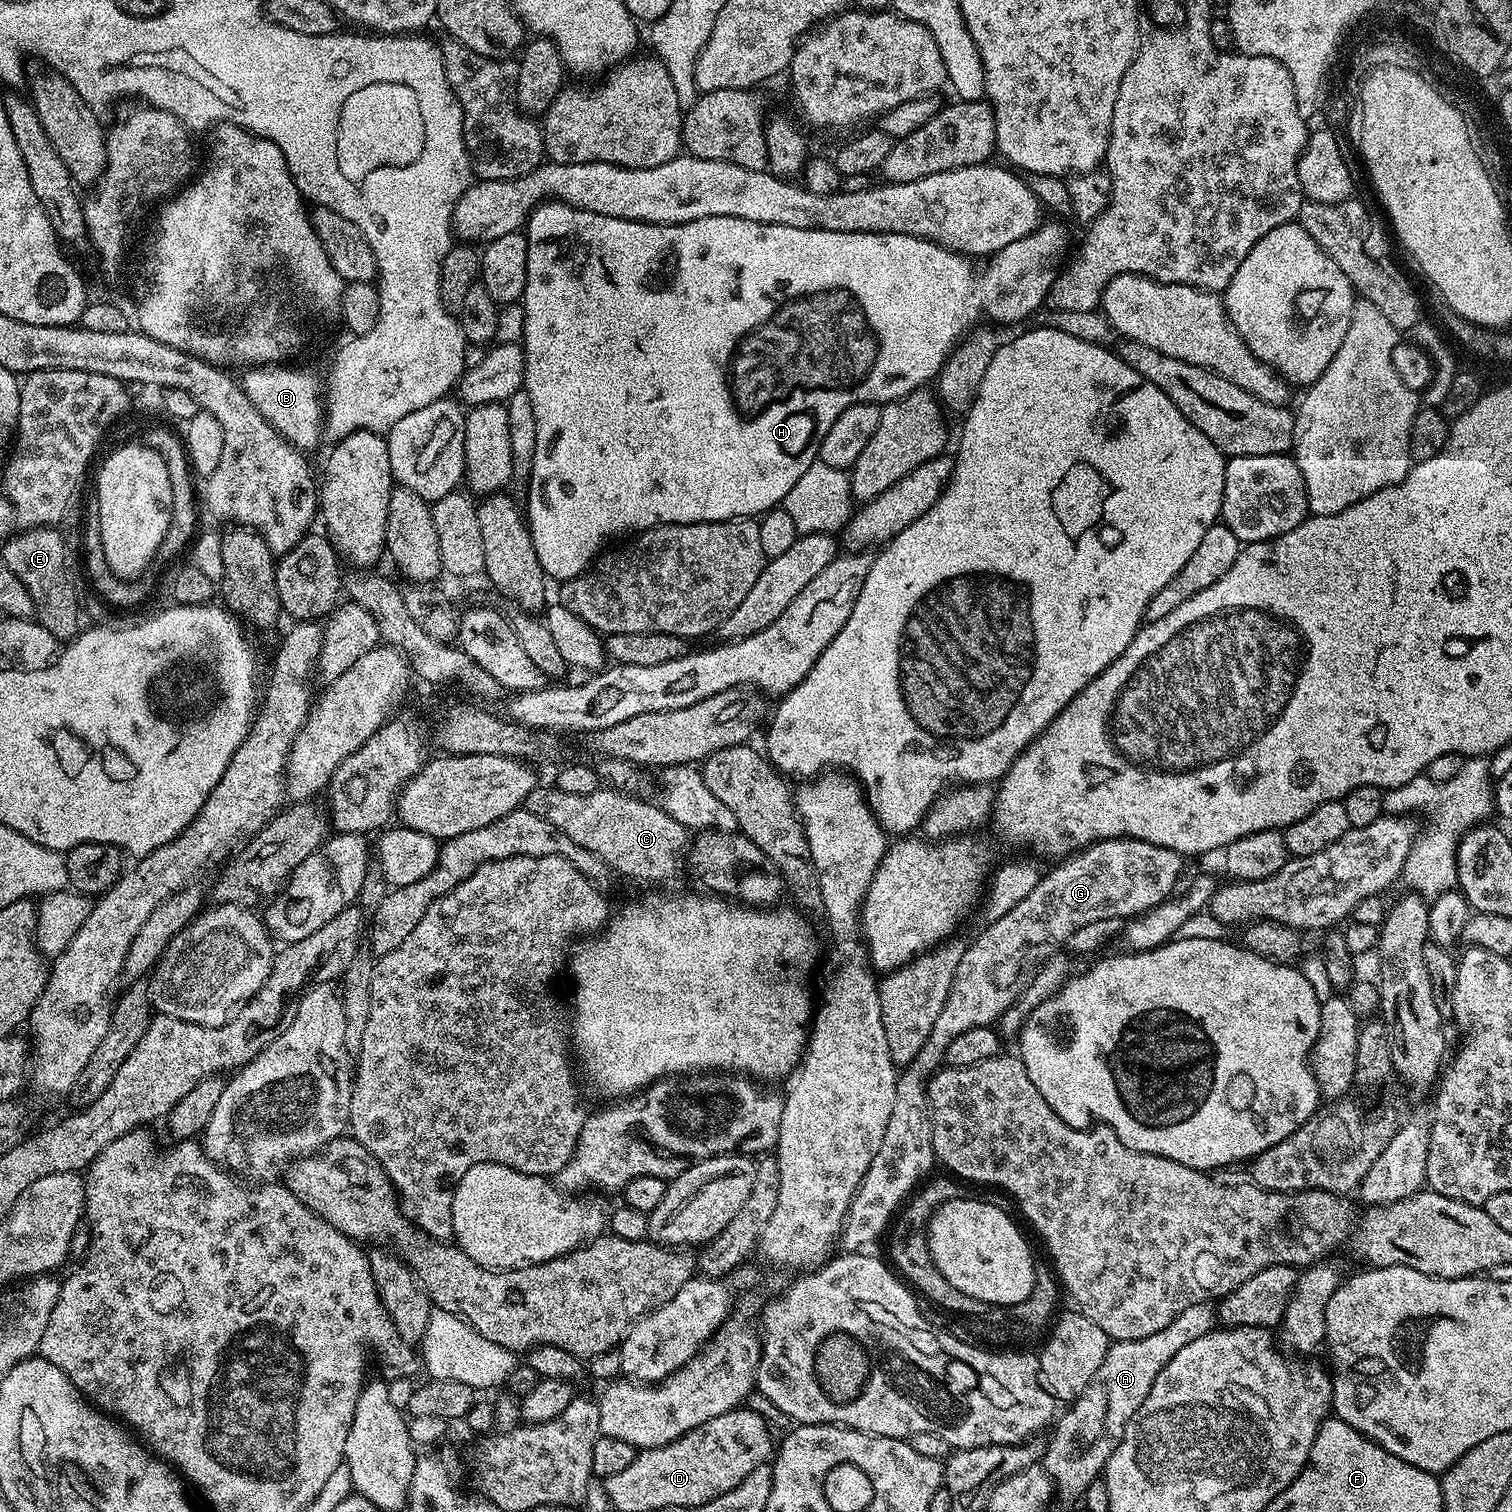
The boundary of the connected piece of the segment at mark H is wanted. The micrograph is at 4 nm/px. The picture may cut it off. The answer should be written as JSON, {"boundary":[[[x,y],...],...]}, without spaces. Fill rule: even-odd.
{"boundary":[[[545,200],[545,201],[544,201],[544,203],[543,203],[543,204],[540,204],[540,205],[539,205],[539,206],[537,206],[537,208],[536,208],[536,209],[535,209],[535,210],[533,210],[533,211],[532,211],[532,212],[531,212],[531,213],[530,213],[530,214],[529,214],[529,215],[528,215],[528,223],[527,223],[527,225],[526,225],[526,235],[527,235],[527,237],[528,237],[528,253],[527,253],[527,254],[526,254],[526,286],[525,286],[525,287],[524,287],[524,295],[523,295],[523,297],[522,297],[522,303],[523,303],[523,306],[524,306],[524,338],[523,338],[523,341],[522,341],[522,347],[523,347],[523,350],[524,350],[524,387],[523,387],[523,391],[526,391],[526,392],[528,392],[528,393],[529,393],[529,394],[530,394],[530,403],[532,403],[532,405],[533,405],[533,406],[534,406],[534,422],[538,422],[538,442],[537,442],[537,443],[536,443],[536,445],[535,445],[535,446],[534,446],[534,458],[533,458],[533,459],[532,459],[532,475],[531,475],[531,476],[529,476],[529,477],[527,477],[527,480],[526,480],[526,484],[528,484],[528,508],[527,508],[527,504],[526,504],[526,519],[527,519],[527,522],[528,522],[528,529],[529,529],[529,530],[530,530],[530,534],[531,534],[531,535],[532,535],[532,541],[533,541],[533,542],[534,542],[534,550],[538,550],[538,562],[539,562],[539,563],[540,563],[540,565],[541,565],[541,566],[542,566],[542,570],[543,570],[543,571],[544,571],[544,574],[545,574],[545,577],[548,577],[548,578],[551,578],[551,579],[552,579],[552,576],[553,576],[553,578],[554,578],[554,579],[556,579],[556,582],[563,582],[563,581],[565,581],[565,580],[573,580],[573,579],[574,579],[574,578],[575,578],[575,577],[576,577],[576,576],[581,576],[581,574],[582,574],[582,573],[584,573],[584,572],[585,572],[585,571],[586,571],[586,570],[587,570],[587,569],[588,569],[588,567],[590,567],[590,565],[591,565],[591,563],[592,563],[592,561],[593,561],[593,560],[595,560],[595,559],[596,559],[596,557],[597,557],[597,556],[599,556],[599,555],[601,555],[601,552],[602,552],[602,549],[603,549],[603,548],[604,548],[604,547],[605,547],[605,545],[604,545],[604,546],[603,546],[603,544],[604,544],[604,543],[606,543],[606,542],[607,542],[607,540],[608,540],[608,539],[610,539],[610,538],[611,538],[611,536],[624,536],[624,537],[620,537],[620,538],[628,538],[628,537],[631,537],[631,536],[632,536],[632,535],[633,535],[633,534],[635,534],[635,533],[638,533],[638,532],[644,532],[644,531],[645,531],[645,530],[646,530],[646,529],[648,529],[648,528],[656,528],[656,527],[657,527],[657,526],[658,526],[658,525],[660,525],[660,524],[701,524],[701,523],[702,523],[702,522],[714,522],[714,521],[715,521],[715,520],[735,520],[735,519],[737,519],[737,518],[756,518],[756,517],[759,517],[759,516],[760,516],[760,515],[761,515],[761,514],[763,514],[763,513],[765,513],[765,512],[768,512],[768,511],[770,511],[770,509],[771,509],[771,508],[775,508],[775,507],[777,507],[777,506],[780,506],[780,505],[783,505],[783,503],[784,503],[784,499],[785,499],[785,498],[786,498],[786,494],[790,494],[790,486],[794,486],[794,482],[798,482],[798,478],[802,478],[802,474],[806,474],[806,470],[810,470],[810,466],[811,466],[811,465],[812,465],[812,464],[814,464],[814,463],[817,463],[817,460],[818,460],[818,457],[819,457],[819,455],[820,455],[820,447],[821,447],[821,446],[822,446],[822,442],[823,442],[823,441],[824,441],[824,439],[825,439],[825,438],[826,438],[826,434],[827,434],[827,433],[828,433],[828,431],[829,431],[829,430],[830,430],[830,426],[834,426],[834,422],[835,422],[835,421],[836,421],[836,419],[837,419],[837,418],[838,418],[838,414],[842,414],[842,410],[846,410],[846,409],[847,409],[847,408],[849,408],[849,407],[850,407],[850,406],[854,406],[854,405],[855,405],[855,404],[879,404],[879,405],[881,405],[881,406],[883,406],[883,405],[885,405],[885,404],[888,404],[888,403],[890,403],[890,402],[891,402],[891,400],[901,400],[901,399],[902,399],[902,397],[903,397],[903,396],[905,396],[905,395],[906,395],[906,394],[910,394],[910,393],[911,393],[911,392],[915,392],[915,391],[916,391],[916,389],[917,389],[917,388],[922,388],[922,387],[925,387],[925,385],[927,385],[927,384],[928,384],[928,383],[929,383],[929,382],[932,382],[932,381],[935,381],[935,380],[936,380],[936,379],[937,379],[937,377],[939,377],[939,375],[940,375],[940,371],[941,371],[941,370],[942,370],[942,366],[943,366],[943,365],[944,365],[944,363],[946,363],[946,361],[948,361],[948,355],[949,355],[949,354],[951,354],[951,352],[952,352],[952,350],[953,350],[953,348],[955,348],[955,347],[956,347],[956,345],[957,345],[957,343],[958,343],[958,341],[959,341],[959,340],[960,340],[960,339],[961,339],[961,337],[963,337],[963,336],[964,336],[964,335],[965,335],[965,333],[967,333],[967,332],[968,332],[968,331],[969,331],[969,329],[971,329],[971,328],[972,328],[972,327],[973,327],[973,325],[975,325],[975,324],[976,324],[976,323],[977,323],[977,321],[979,321],[979,320],[976,320],[976,319],[978,319],[978,318],[979,318],[979,316],[980,316],[980,315],[982,315],[982,314],[983,314],[983,312],[985,312],[985,314],[986,314],[986,315],[988,315],[988,316],[989,316],[989,318],[990,318],[990,319],[992,319],[992,320],[997,320],[997,322],[998,322],[998,323],[1000,323],[1000,324],[1016,324],[1016,323],[1018,323],[1018,322],[1019,322],[1019,320],[1024,320],[1024,319],[1026,319],[1026,318],[1027,318],[1027,316],[1028,316],[1028,319],[1029,319],[1029,318],[1032,318],[1032,317],[1035,317],[1035,315],[1036,315],[1036,313],[1037,313],[1037,312],[1039,312],[1039,311],[1041,311],[1041,309],[1043,309],[1043,308],[1044,308],[1044,307],[1045,307],[1045,304],[1046,304],[1046,301],[1047,301],[1047,299],[1048,299],[1048,292],[1049,292],[1049,291],[1050,291],[1050,290],[1051,290],[1051,289],[1052,289],[1052,283],[1053,283],[1053,282],[1055,282],[1055,280],[1056,280],[1056,277],[1057,277],[1057,276],[1059,276],[1059,275],[1060,275],[1060,273],[1061,273],[1061,271],[1062,271],[1062,261],[1063,261],[1063,260],[1064,260],[1064,259],[1065,259],[1065,256],[1064,256],[1064,247],[1066,247],[1066,246],[1067,246],[1067,244],[1068,244],[1068,236],[1067,236],[1067,234],[1066,234],[1066,233],[1064,233],[1064,228],[1063,228],[1063,226],[1062,226],[1062,225],[1060,225],[1060,224],[1048,224],[1048,222],[1044,222],[1044,223],[1041,223],[1041,225],[1040,225],[1040,227],[1038,227],[1038,228],[1036,228],[1036,229],[1035,229],[1035,230],[1034,230],[1034,231],[1032,231],[1032,233],[1030,233],[1030,235],[1029,235],[1029,236],[1026,236],[1026,237],[1024,237],[1024,238],[1022,238],[1022,239],[1021,239],[1021,240],[1015,240],[1015,241],[1014,241],[1014,242],[1010,242],[1010,246],[1006,246],[1006,247],[1005,247],[1005,248],[1003,248],[1003,249],[1002,249],[1002,250],[998,250],[998,251],[997,251],[997,252],[995,252],[995,254],[994,254],[994,255],[993,255],[993,256],[992,256],[992,257],[991,257],[991,259],[989,259],[989,260],[988,260],[988,261],[987,261],[987,263],[985,263],[985,264],[988,264],[988,263],[989,263],[989,264],[988,264],[988,265],[986,265],[986,266],[985,266],[985,268],[984,268],[984,269],[982,269],[982,270],[981,270],[981,272],[979,272],[979,270],[978,270],[978,269],[976,269],[976,268],[975,268],[975,266],[974,266],[974,265],[972,265],[972,264],[975,264],[975,263],[973,263],[973,261],[972,261],[972,260],[971,260],[971,259],[969,259],[969,257],[967,257],[967,256],[965,256],[965,255],[963,255],[963,254],[961,254],[961,253],[959,253],[959,252],[952,252],[952,251],[950,251],[950,249],[948,249],[948,248],[943,248],[943,246],[941,246],[941,244],[935,244],[935,243],[934,243],[934,241],[932,241],[932,240],[924,240],[924,239],[922,239],[922,238],[921,238],[921,236],[911,236],[911,235],[910,235],[910,234],[896,234],[896,233],[894,233],[894,232],[831,232],[831,231],[830,231],[830,230],[798,230],[798,229],[797,229],[797,228],[795,228],[795,227],[794,227],[794,226],[774,226],[774,225],[773,225],[773,224],[763,224],[763,223],[762,223],[762,222],[750,222],[750,221],[749,221],[749,220],[747,220],[747,219],[746,219],[746,218],[730,218],[730,217],[729,217],[729,216],[719,216],[719,217],[718,217],[718,218],[698,218],[698,219],[697,219],[697,220],[695,220],[695,221],[694,221],[694,222],[682,222],[682,223],[681,223],[681,224],[646,224],[646,223],[644,223],[644,221],[642,221],[642,220],[623,220],[623,219],[622,219],[622,218],[614,218],[614,217],[613,217],[613,216],[607,216],[607,215],[606,215],[606,214],[594,214],[594,213],[593,213],[593,212],[591,212],[591,211],[590,211],[590,210],[582,210],[582,209],[581,209],[581,208],[575,208],[575,207],[574,207],[574,206],[570,206],[570,205],[569,205],[569,204],[564,204],[564,203],[563,203],[563,202],[561,202],[561,201],[560,201],[560,200]]]}

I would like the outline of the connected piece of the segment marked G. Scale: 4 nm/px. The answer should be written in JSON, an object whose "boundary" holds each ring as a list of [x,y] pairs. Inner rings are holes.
{"boundary":[[[1132,836],[1098,840],[1095,844],[1090,844],[1087,848],[1081,848],[1073,852],[1071,856],[1061,859],[1057,864],[1060,864],[1057,868],[1052,868],[1049,872],[1047,869],[1041,875],[1038,886],[1034,886],[1034,890],[1030,890],[1030,894],[1026,894],[1026,898],[1022,898],[1022,902],[1018,902],[1014,910],[1010,910],[1010,914],[1002,914],[1002,918],[998,918],[993,924],[983,929],[985,932],[973,944],[969,943],[965,947],[962,962],[958,962],[958,970],[954,974],[954,982],[946,998],[946,1006],[942,1006],[942,1014],[938,1014],[938,1022],[934,1022],[934,1030],[930,1030],[930,1038],[926,1038],[922,1050],[918,1050],[916,1057],[896,1077],[894,1110],[890,1110],[890,1122],[886,1122],[886,1134],[882,1134],[882,1146],[878,1146],[878,1154],[874,1154],[874,1162],[870,1162],[850,1202],[844,1227],[840,1230],[838,1244],[839,1247],[844,1247],[841,1249],[845,1253],[859,1253],[867,1249],[864,1247],[874,1243],[880,1235],[881,1239],[889,1231],[898,1209],[909,1199],[913,1189],[929,1175],[927,1172],[931,1170],[932,1164],[937,1163],[936,1151],[932,1145],[932,1108],[928,1104],[928,1082],[945,1063],[944,1055],[946,1050],[950,1050],[950,1042],[954,1042],[958,1034],[963,1034],[966,1030],[974,1030],[974,1026],[995,1025],[1003,1013],[1019,1000],[1025,985],[1041,964],[1067,945],[1070,934],[1074,934],[1074,930],[1082,926],[1090,926],[1090,922],[1099,920],[1131,918],[1148,914],[1151,908],[1158,907],[1168,895],[1171,897],[1175,893],[1179,874],[1186,868],[1185,857],[1173,848],[1154,846],[1150,842],[1142,842]]]}

